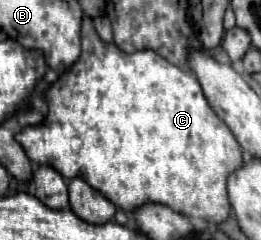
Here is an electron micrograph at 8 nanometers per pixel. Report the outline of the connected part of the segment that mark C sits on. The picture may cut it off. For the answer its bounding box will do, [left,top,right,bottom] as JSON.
[16,16,244,224]

